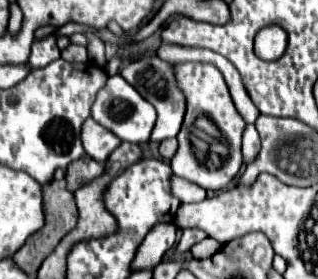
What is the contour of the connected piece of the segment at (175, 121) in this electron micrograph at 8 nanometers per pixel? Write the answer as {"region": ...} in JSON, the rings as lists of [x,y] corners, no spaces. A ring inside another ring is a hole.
{"region":[[[157,55],[155,57],[143,57],[139,61],[125,63],[125,67],[121,69],[121,75],[127,79],[127,83],[131,83],[157,109],[157,123],[153,127],[151,141],[163,141],[169,137],[177,137],[181,123],[183,123],[183,117],[185,117],[187,103],[185,103],[183,91],[177,85],[173,65],[161,61]]]}

